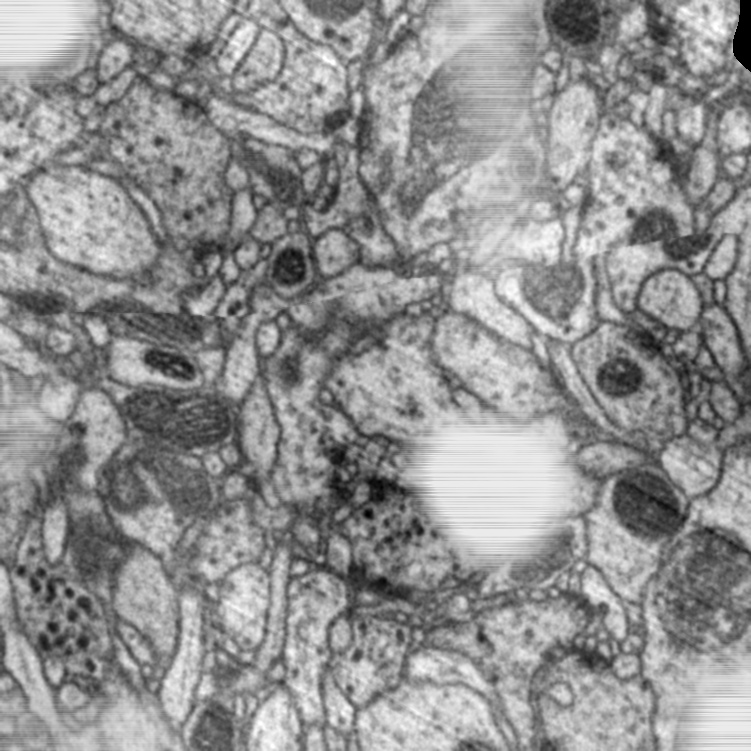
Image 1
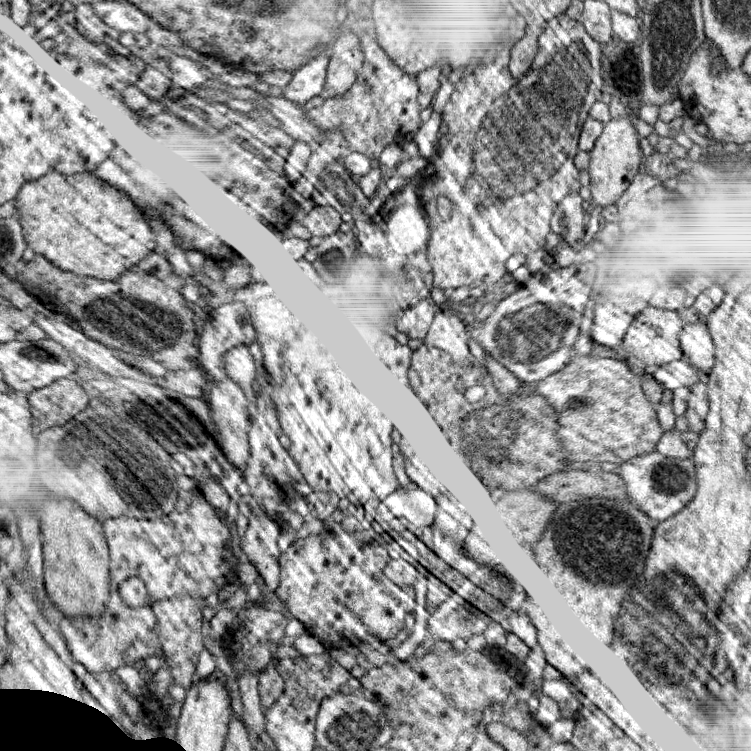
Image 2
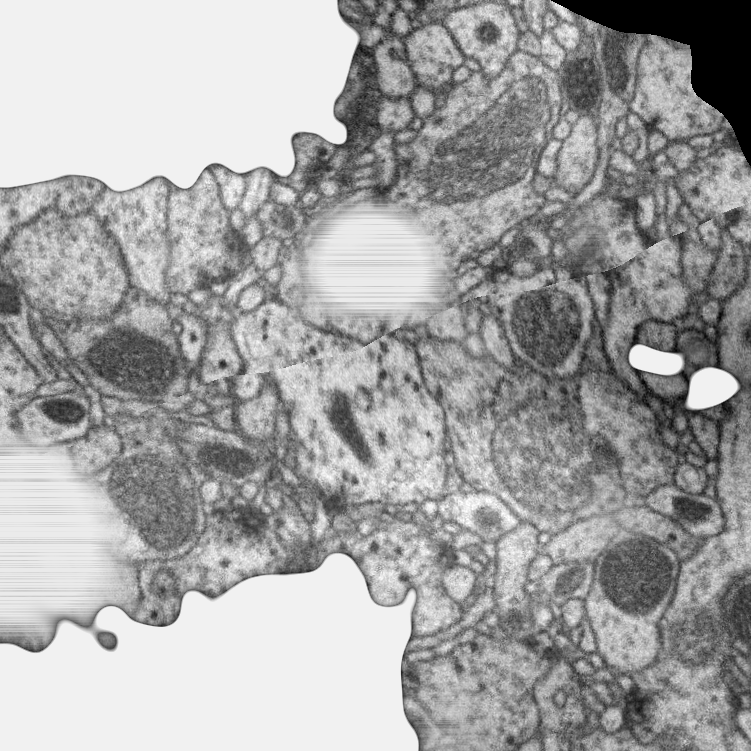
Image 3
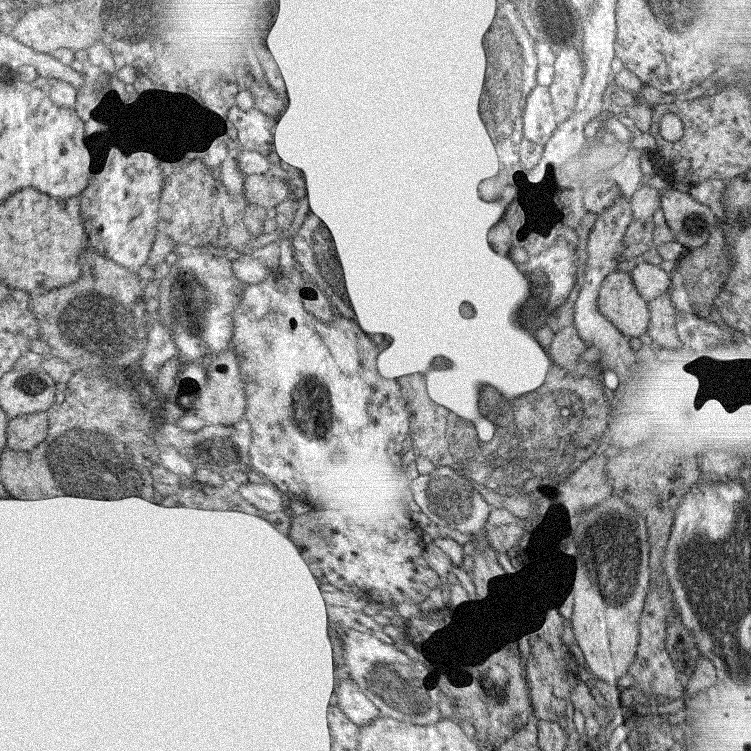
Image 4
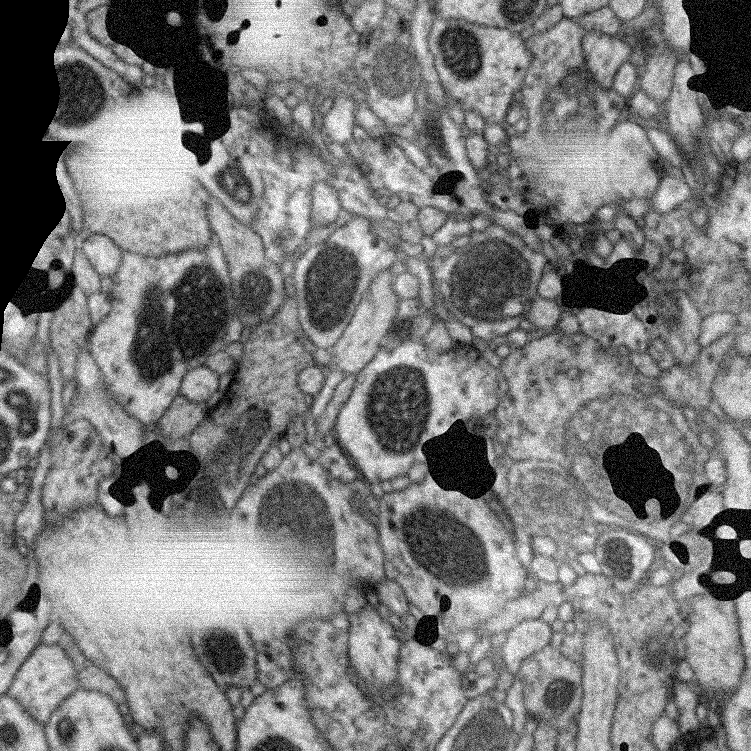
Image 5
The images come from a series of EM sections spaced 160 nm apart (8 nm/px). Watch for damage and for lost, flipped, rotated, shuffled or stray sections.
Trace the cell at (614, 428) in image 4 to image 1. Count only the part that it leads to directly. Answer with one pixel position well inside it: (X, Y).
(693, 467)

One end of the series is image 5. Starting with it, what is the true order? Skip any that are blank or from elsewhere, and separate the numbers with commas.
5, 4, 3, 2, 1

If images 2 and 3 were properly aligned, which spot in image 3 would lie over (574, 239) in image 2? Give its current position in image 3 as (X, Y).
(533, 239)

